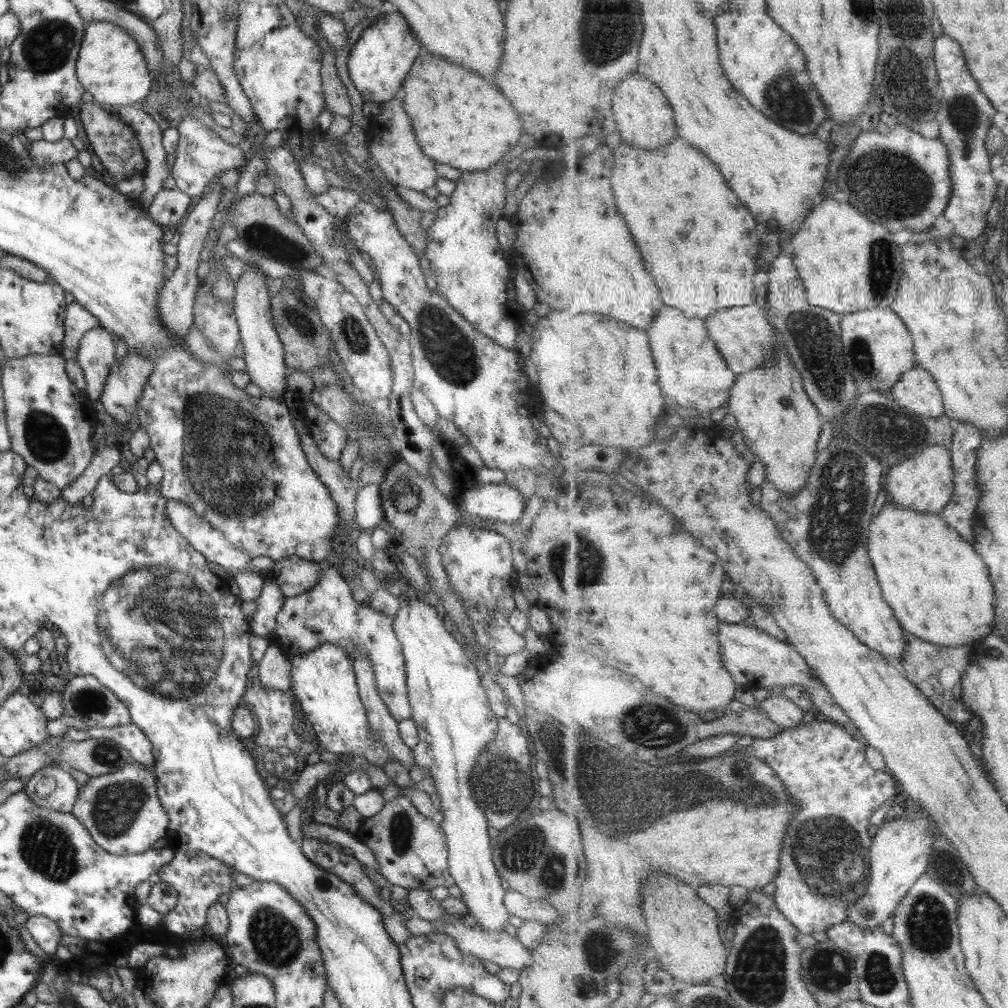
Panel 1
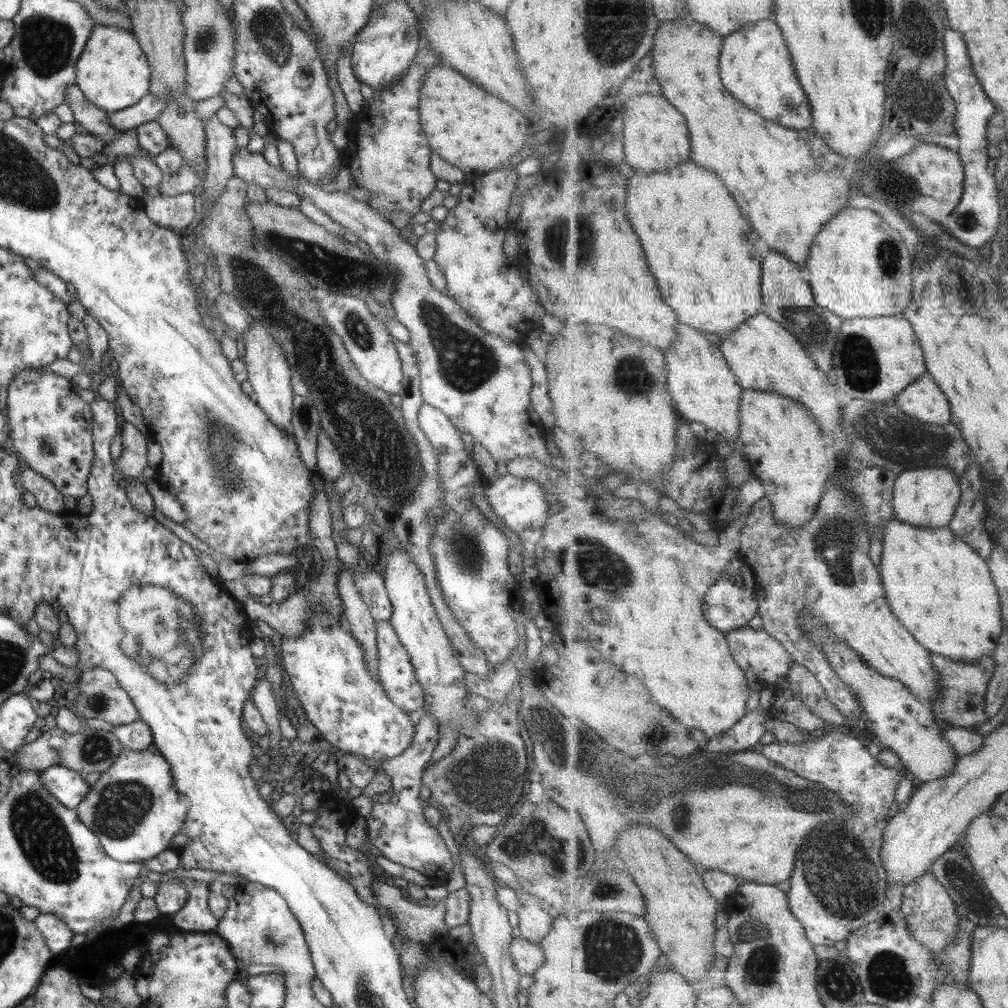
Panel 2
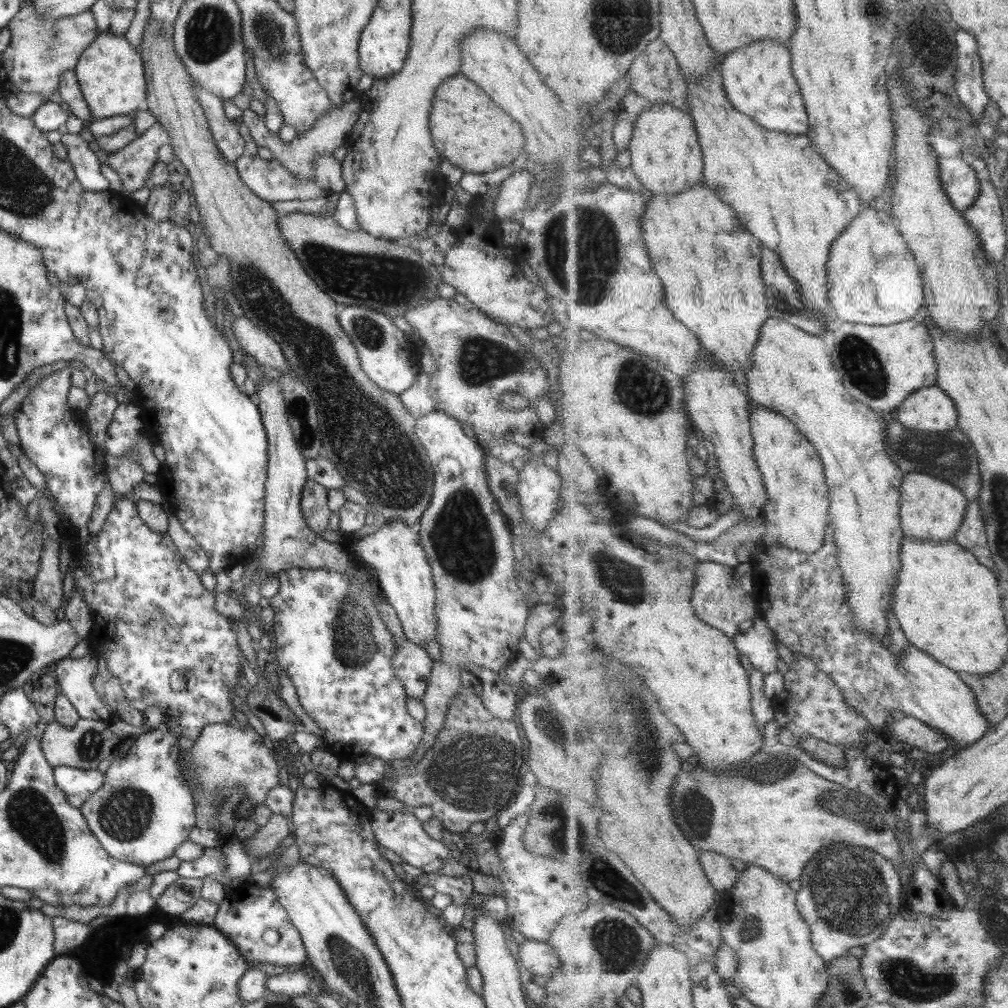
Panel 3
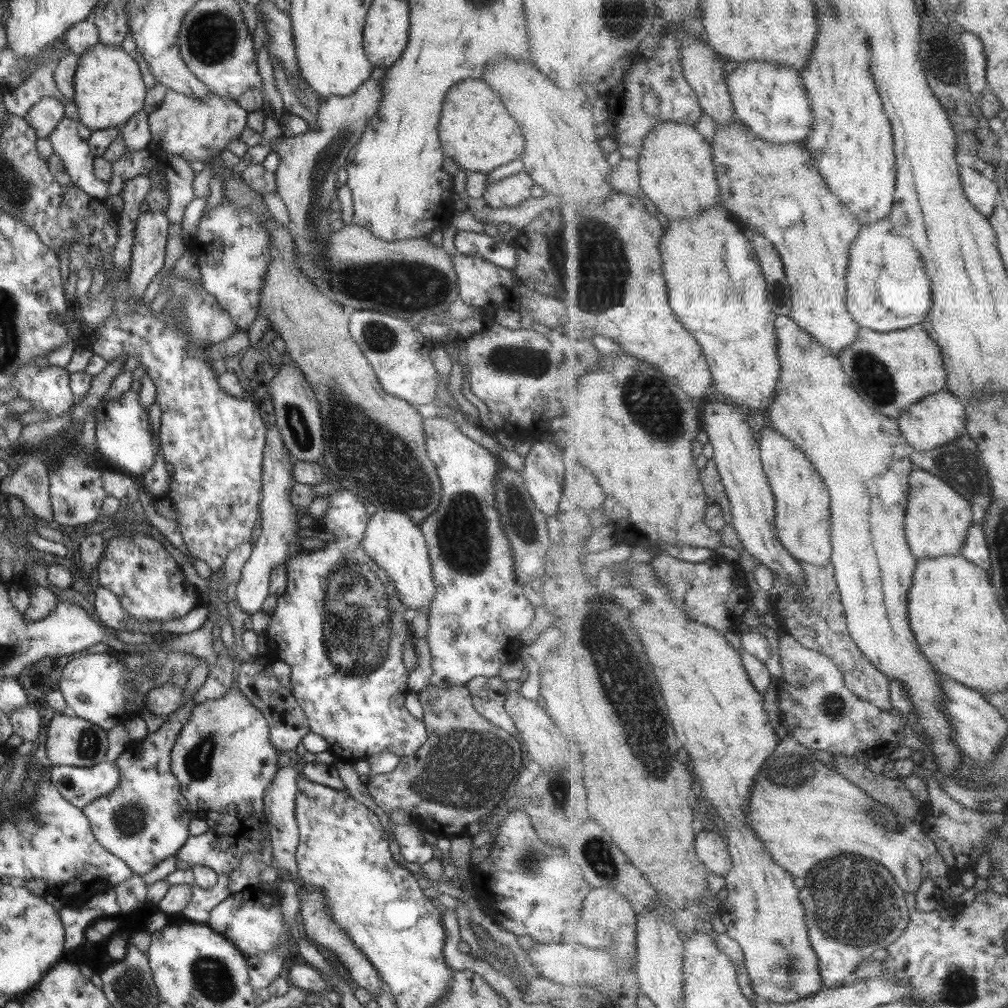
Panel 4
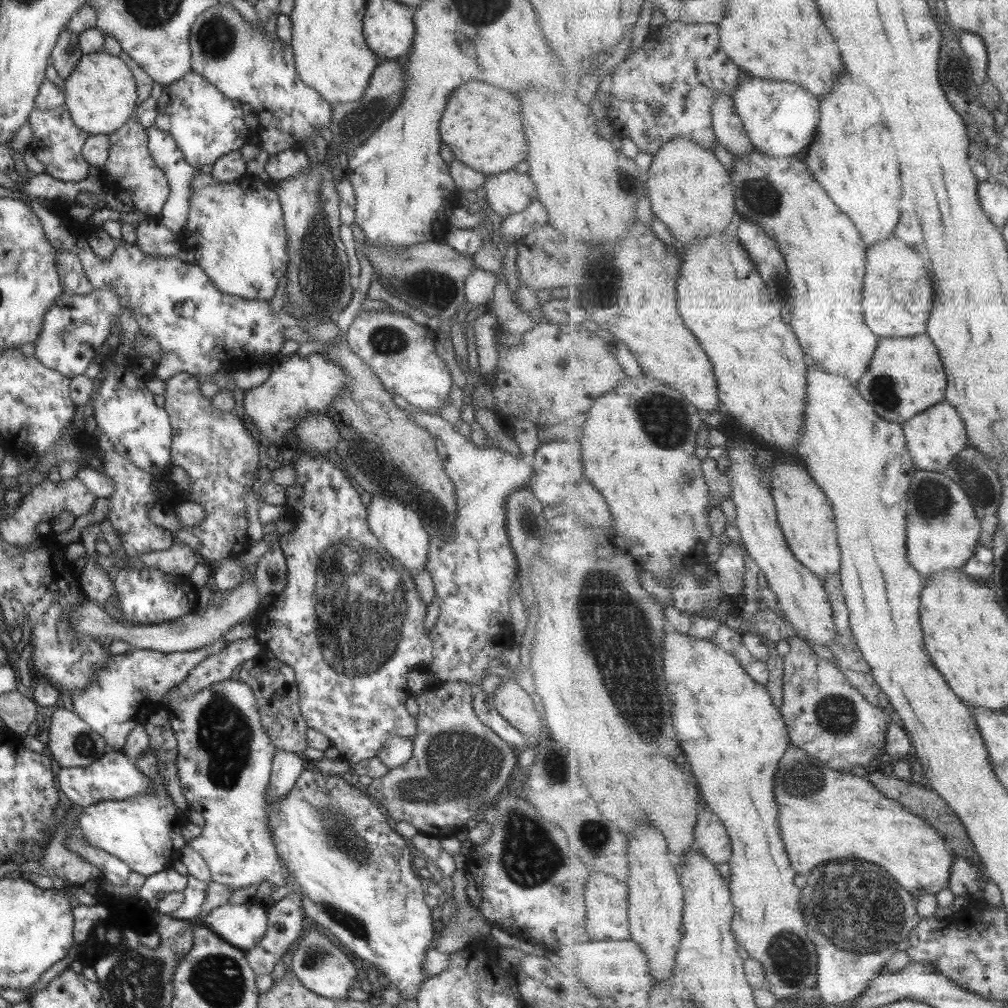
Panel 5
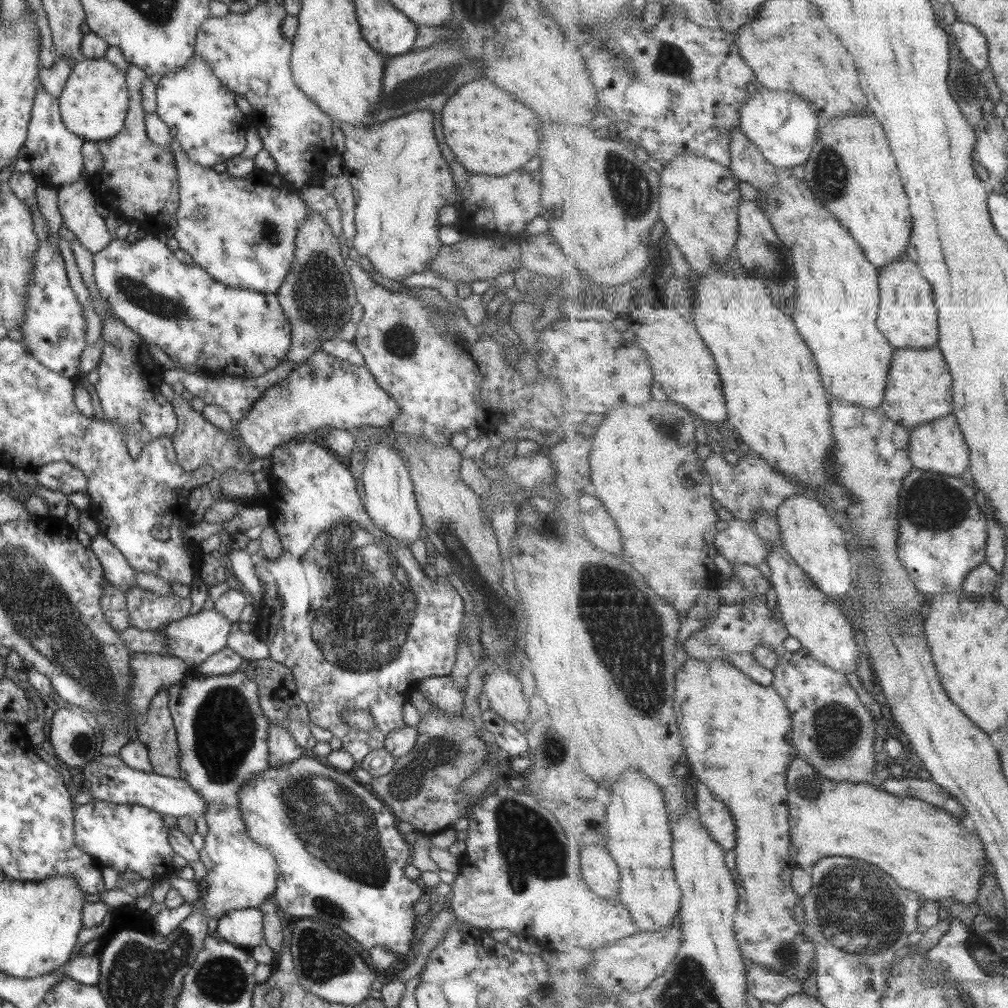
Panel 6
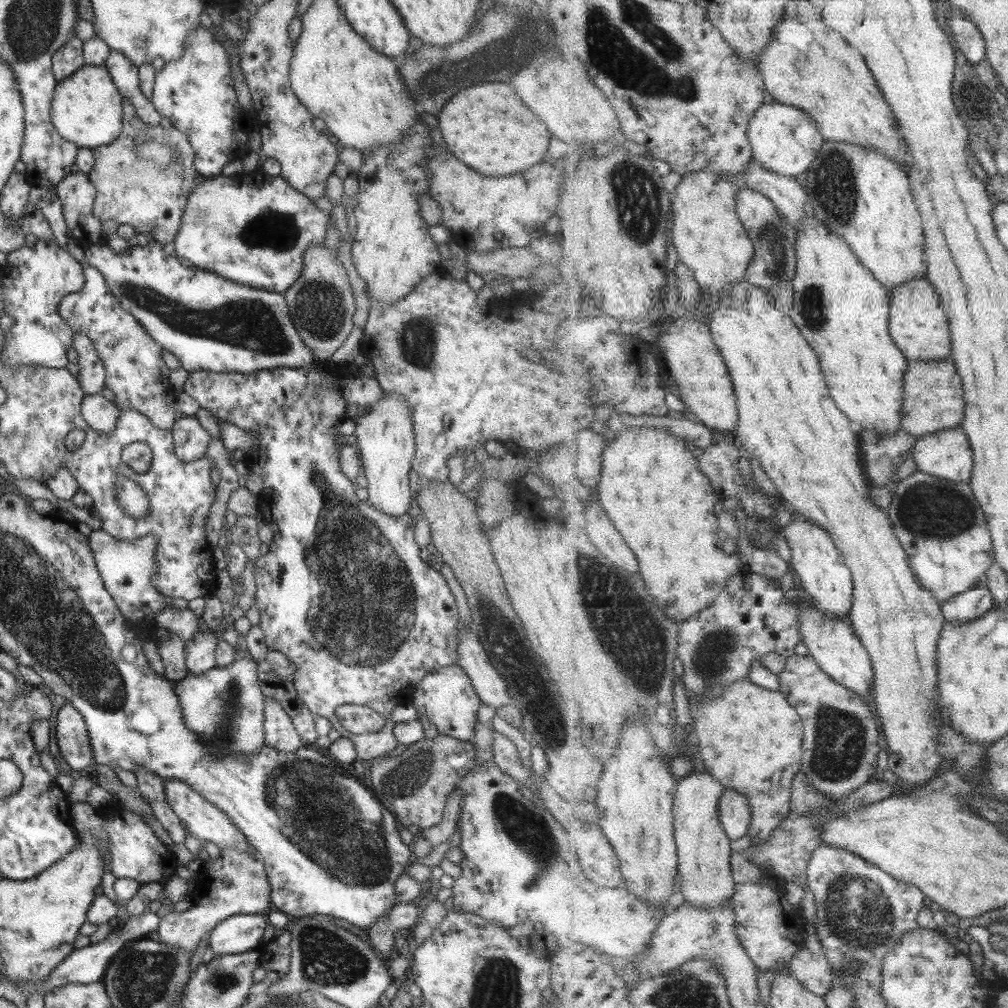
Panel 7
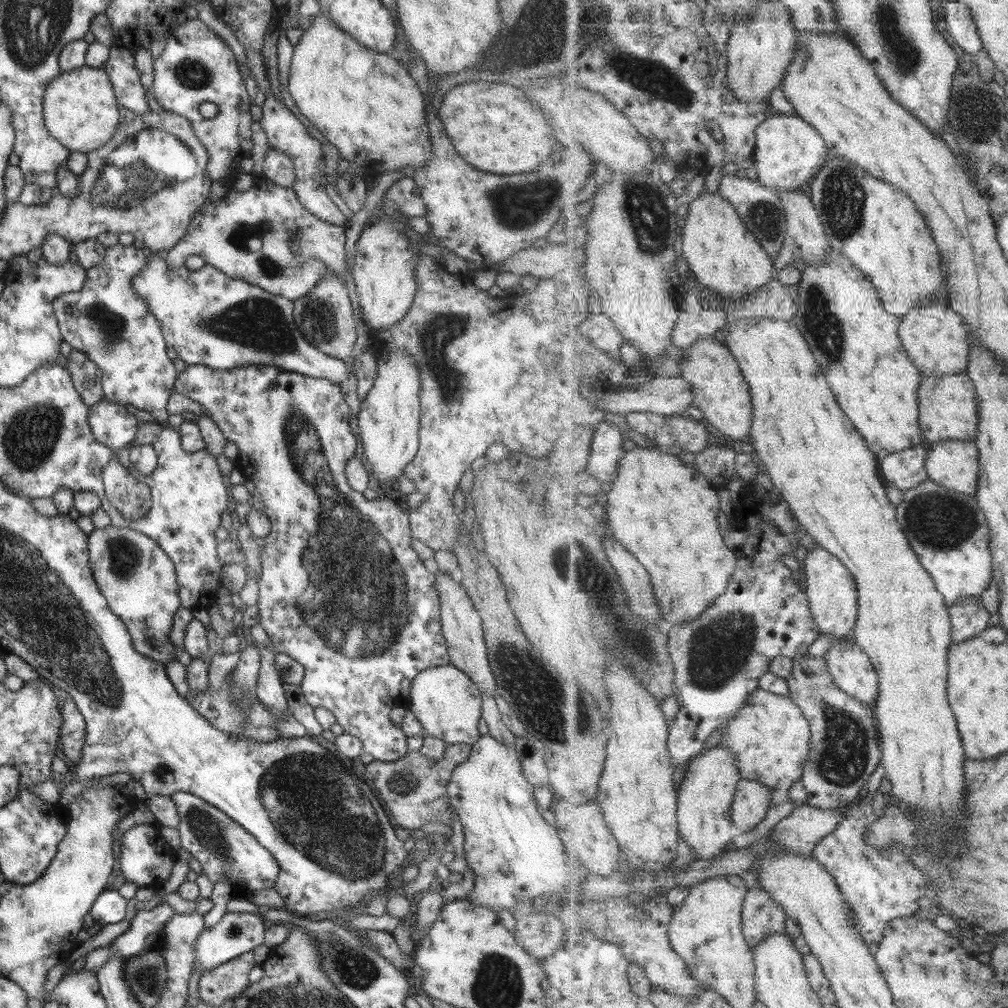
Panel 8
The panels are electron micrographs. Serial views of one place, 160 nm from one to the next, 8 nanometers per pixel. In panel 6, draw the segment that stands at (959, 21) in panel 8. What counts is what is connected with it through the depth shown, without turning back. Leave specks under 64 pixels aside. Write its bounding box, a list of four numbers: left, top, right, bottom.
[950,22,989,70]

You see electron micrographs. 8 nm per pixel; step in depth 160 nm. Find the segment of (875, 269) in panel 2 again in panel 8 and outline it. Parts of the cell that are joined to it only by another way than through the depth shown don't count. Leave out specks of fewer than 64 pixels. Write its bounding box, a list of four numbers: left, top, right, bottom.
[900,290,971,377]

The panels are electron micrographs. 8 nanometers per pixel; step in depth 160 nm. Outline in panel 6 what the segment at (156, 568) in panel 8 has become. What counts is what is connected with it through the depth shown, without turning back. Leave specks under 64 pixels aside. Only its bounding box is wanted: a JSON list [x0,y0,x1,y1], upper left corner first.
[88,534,136,594]

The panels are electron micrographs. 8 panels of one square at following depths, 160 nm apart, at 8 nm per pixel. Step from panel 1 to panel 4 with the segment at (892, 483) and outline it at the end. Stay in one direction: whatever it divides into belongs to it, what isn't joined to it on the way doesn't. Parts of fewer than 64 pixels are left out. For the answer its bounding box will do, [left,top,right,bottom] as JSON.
[906,467,975,560]

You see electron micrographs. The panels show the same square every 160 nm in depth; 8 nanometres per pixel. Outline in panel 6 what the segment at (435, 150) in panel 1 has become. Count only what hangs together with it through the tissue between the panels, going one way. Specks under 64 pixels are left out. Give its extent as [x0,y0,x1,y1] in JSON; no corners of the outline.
[441,78,537,177]

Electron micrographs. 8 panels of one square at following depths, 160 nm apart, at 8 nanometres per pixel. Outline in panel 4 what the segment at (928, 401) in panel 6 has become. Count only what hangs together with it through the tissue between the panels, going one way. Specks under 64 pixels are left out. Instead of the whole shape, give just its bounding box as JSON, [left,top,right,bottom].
[837,325,947,418]

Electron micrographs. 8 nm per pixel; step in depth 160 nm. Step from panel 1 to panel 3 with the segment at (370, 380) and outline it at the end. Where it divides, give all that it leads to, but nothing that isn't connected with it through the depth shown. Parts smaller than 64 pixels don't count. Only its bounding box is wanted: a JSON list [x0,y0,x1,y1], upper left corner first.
[337,306,420,395]

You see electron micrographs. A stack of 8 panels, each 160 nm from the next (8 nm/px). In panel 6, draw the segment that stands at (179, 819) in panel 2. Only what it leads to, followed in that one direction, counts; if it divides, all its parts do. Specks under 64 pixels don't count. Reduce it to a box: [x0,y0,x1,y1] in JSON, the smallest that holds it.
[73,801,176,879]

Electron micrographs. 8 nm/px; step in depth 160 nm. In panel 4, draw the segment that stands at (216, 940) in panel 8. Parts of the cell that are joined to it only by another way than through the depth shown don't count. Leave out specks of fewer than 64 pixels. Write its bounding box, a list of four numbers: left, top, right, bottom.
[206,886,296,958]

